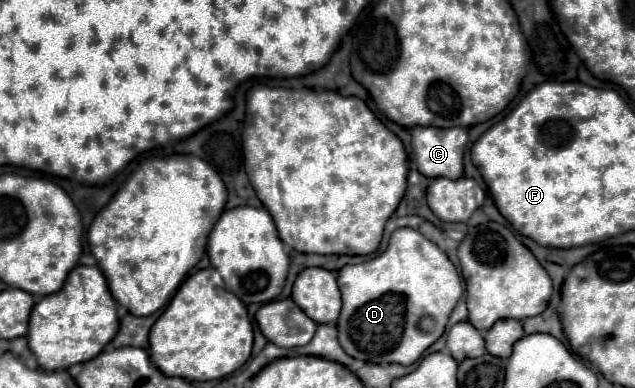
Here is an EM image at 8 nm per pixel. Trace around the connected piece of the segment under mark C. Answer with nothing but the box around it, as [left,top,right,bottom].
[410,127,468,179]

